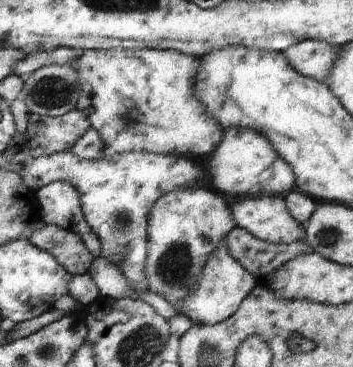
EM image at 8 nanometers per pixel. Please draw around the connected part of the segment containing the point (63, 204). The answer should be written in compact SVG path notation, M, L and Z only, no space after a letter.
M54 181L33 192L38 215L44 224L74 230L92 258L100 256L100 241L84 221L80 209L80 197L76 189L66 181Z

